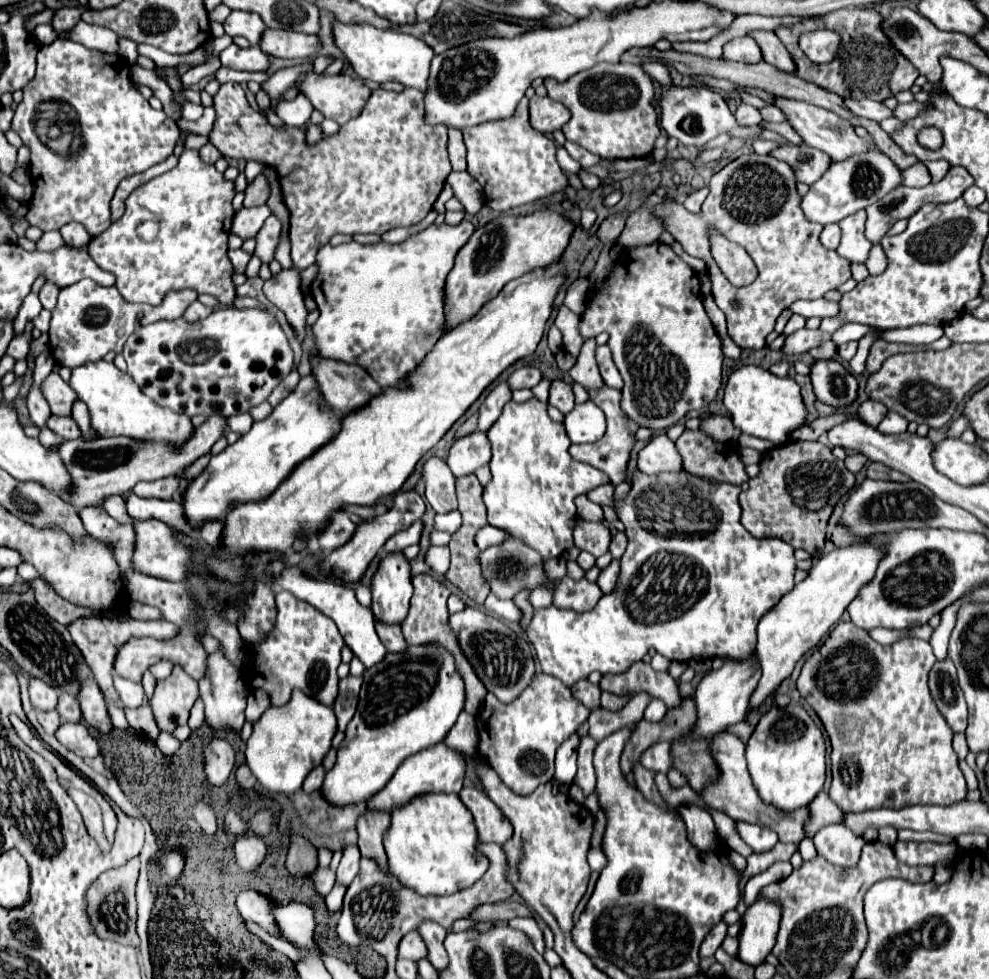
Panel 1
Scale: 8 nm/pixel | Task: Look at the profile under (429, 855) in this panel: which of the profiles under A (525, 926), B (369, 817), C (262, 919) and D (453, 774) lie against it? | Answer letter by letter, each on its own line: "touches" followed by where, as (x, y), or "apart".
A: apart
B: touches (383, 842)
C: apart
D: touches (425, 793)

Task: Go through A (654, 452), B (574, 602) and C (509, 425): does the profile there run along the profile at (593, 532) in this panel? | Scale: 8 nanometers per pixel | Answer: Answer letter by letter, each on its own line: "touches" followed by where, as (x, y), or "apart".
A: apart
B: apart
C: touches (572, 533)

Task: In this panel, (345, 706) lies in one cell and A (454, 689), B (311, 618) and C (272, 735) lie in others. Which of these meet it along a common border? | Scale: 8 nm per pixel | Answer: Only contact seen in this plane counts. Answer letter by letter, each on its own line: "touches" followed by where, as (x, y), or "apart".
A: touches (357, 703)
B: touches (337, 692)
C: touches (335, 717)

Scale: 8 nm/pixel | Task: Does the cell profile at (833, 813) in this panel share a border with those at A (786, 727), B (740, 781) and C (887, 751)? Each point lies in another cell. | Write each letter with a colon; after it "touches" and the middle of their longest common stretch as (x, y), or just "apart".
A: touches (814, 797)
B: touches (805, 821)
C: touches (836, 803)

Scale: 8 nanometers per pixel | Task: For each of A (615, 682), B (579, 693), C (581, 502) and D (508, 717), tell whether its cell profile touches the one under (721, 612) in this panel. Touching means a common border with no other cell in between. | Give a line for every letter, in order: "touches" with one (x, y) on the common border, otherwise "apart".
A: touches (623, 672)
B: touches (578, 681)
C: touches (592, 501)
D: touches (557, 679)

